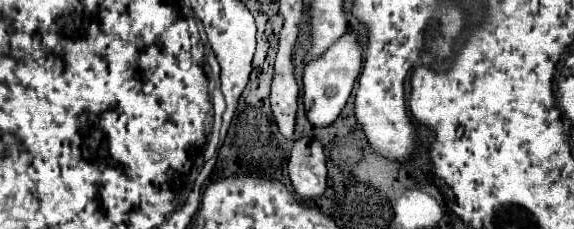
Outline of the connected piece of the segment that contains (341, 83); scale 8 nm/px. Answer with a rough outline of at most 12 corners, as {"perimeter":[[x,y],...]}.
{"perimeter":[[344,34],[304,68],[312,126],[342,112],[360,70],[356,34]]}

